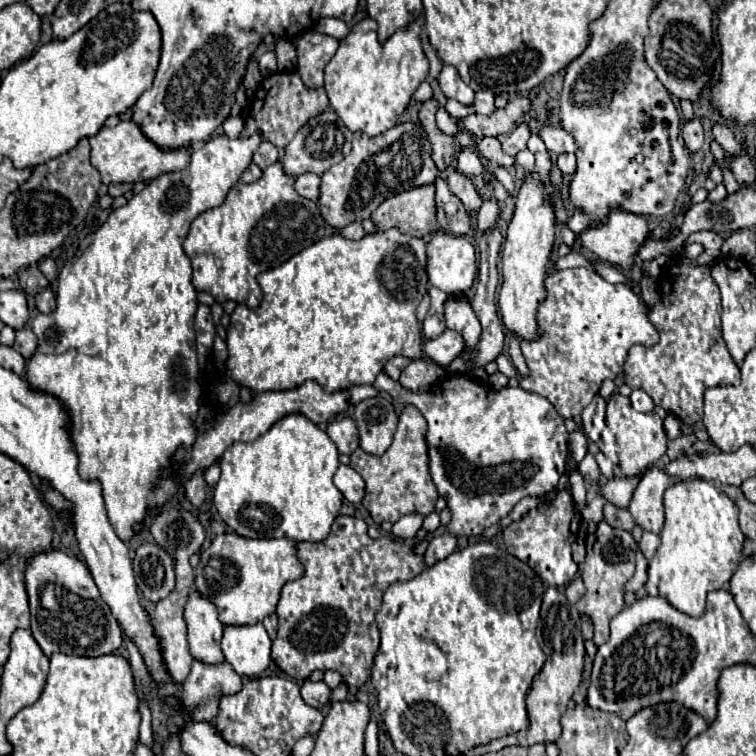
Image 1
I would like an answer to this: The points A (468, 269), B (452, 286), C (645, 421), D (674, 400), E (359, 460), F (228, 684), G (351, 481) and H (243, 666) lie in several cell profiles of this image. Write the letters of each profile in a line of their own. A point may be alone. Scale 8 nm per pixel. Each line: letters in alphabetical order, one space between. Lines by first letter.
A B
C
D
E
F
G
H

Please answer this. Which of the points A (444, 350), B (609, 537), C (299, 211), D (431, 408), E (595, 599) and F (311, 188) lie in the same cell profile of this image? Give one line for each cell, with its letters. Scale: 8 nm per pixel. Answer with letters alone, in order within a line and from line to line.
A
B E
C
D
F

